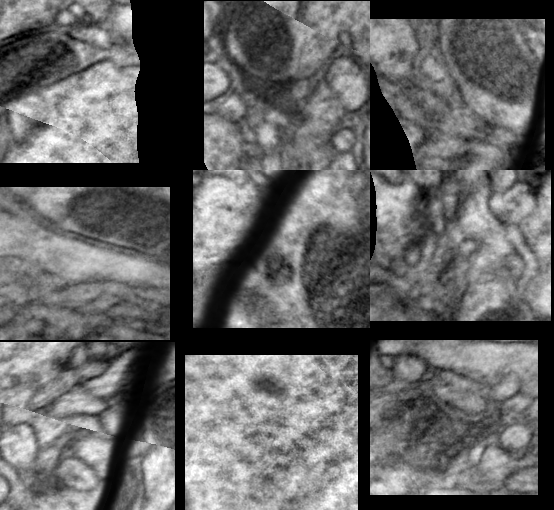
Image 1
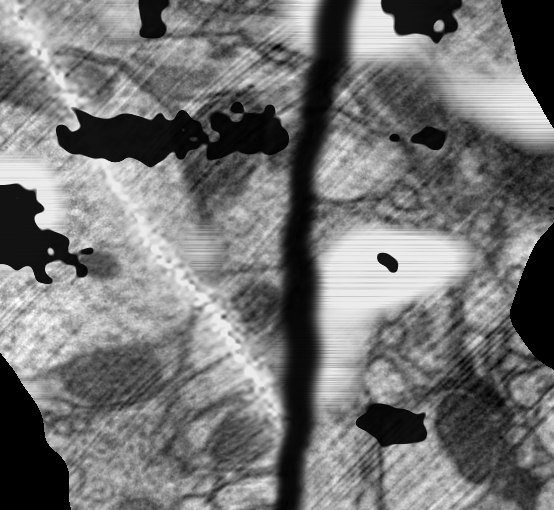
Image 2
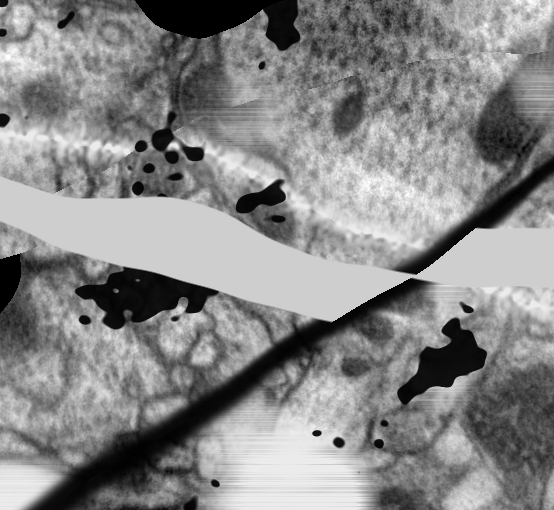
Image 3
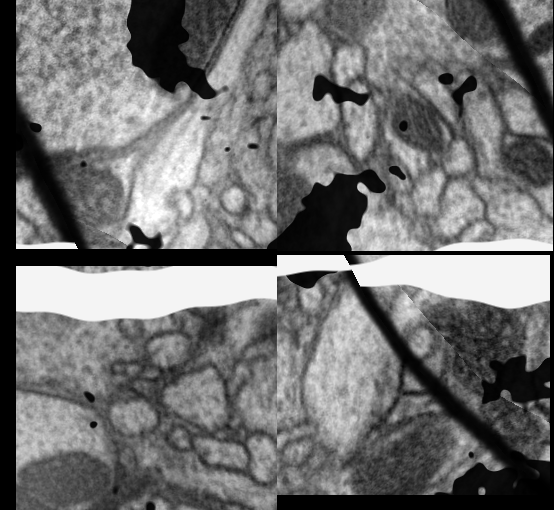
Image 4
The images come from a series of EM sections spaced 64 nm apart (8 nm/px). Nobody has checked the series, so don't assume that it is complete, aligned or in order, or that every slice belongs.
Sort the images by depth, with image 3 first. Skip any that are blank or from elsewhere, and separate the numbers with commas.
3, 2, 4, 1

